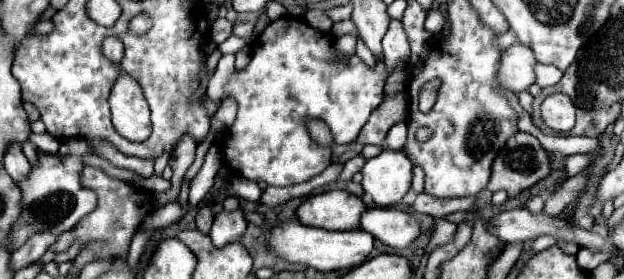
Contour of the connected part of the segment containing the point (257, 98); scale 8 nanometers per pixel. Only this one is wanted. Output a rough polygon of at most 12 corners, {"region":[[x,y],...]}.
{"region":[[281,17],[223,97],[225,157],[283,187],[331,165],[303,119],[353,143],[387,73]]}

